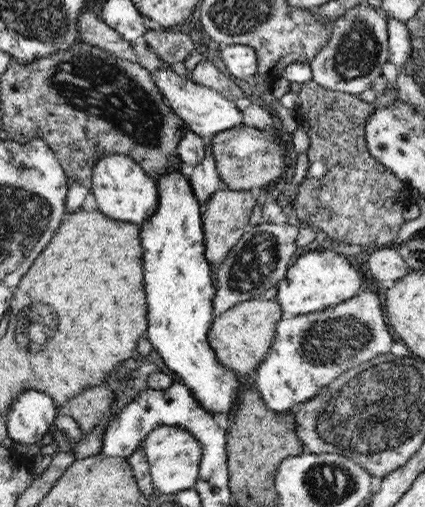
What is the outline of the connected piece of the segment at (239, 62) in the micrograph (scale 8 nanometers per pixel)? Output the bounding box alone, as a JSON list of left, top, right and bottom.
[221,44,257,80]

